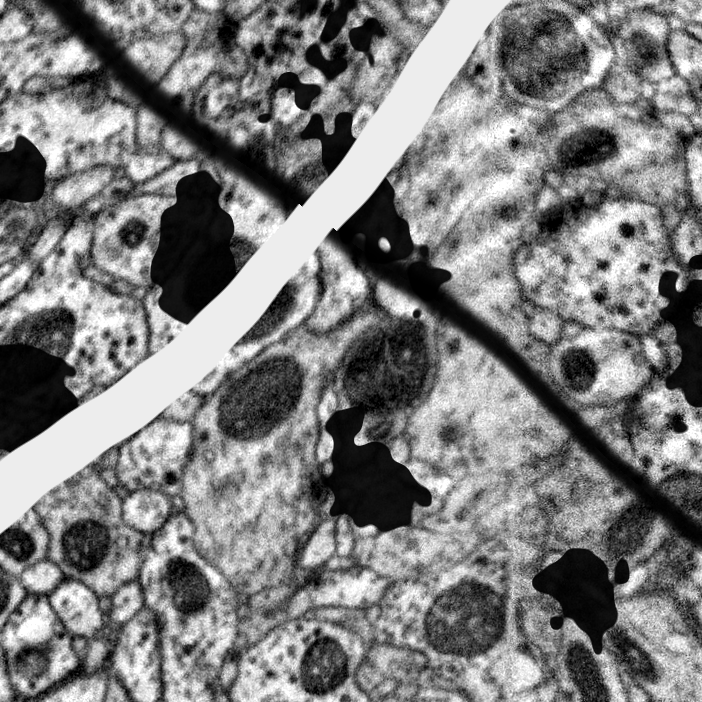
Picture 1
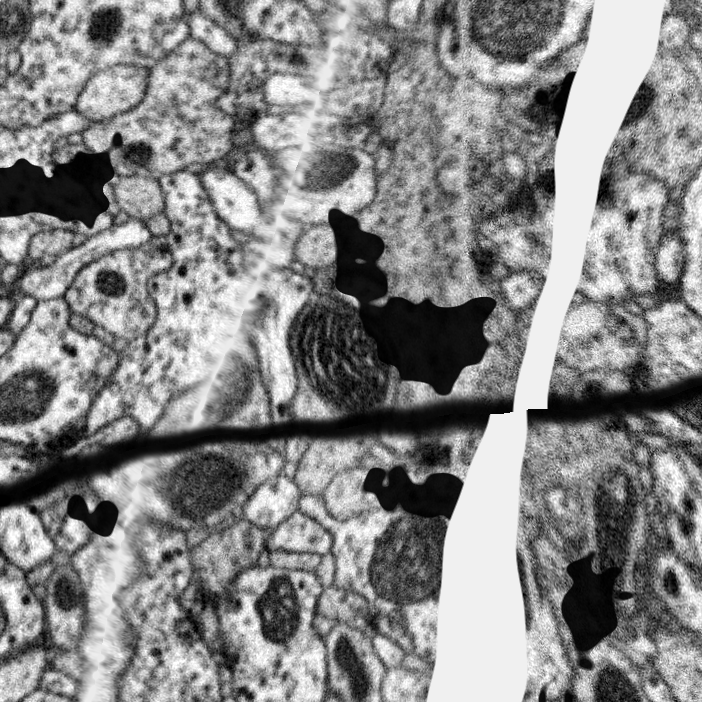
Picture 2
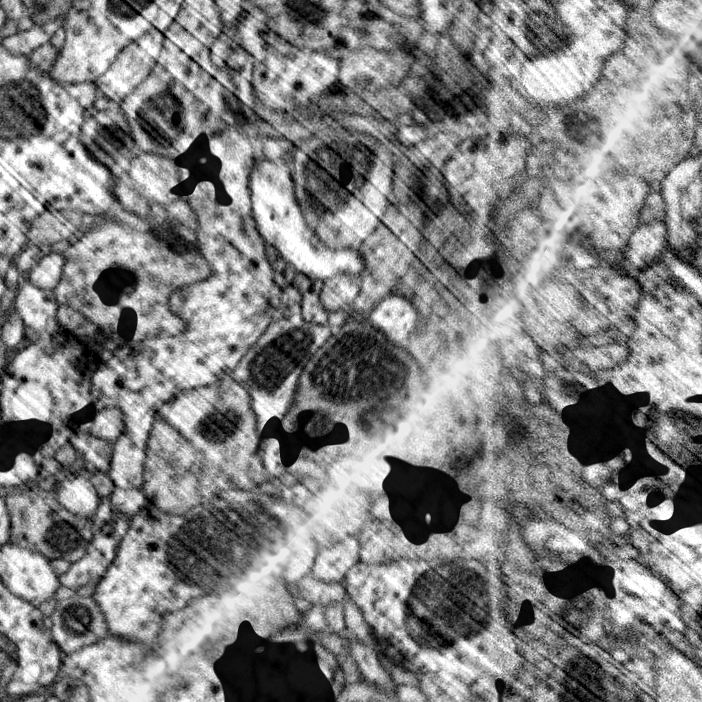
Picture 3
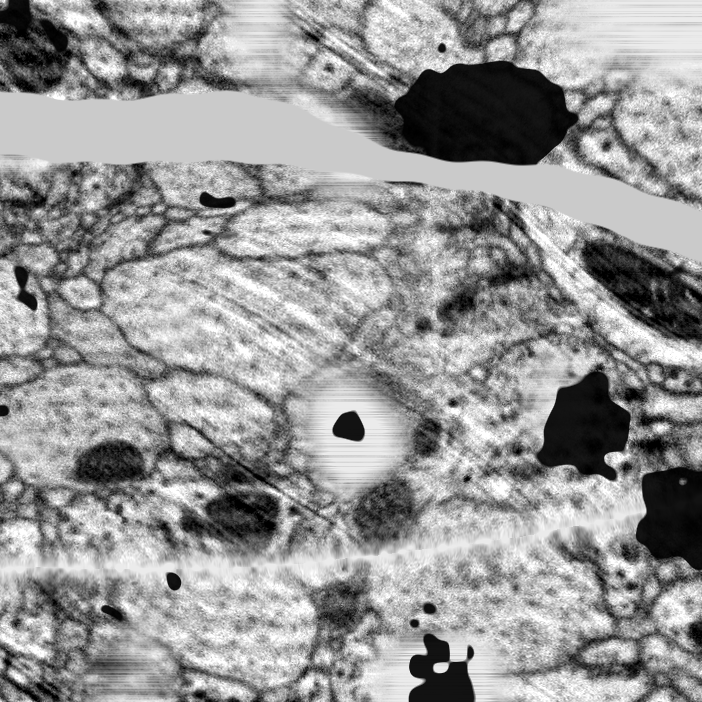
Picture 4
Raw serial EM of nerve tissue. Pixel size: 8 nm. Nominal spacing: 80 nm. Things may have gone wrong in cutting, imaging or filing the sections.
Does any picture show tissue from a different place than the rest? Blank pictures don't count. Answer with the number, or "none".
4

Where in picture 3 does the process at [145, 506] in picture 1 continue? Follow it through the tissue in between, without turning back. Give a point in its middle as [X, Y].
[78, 494]

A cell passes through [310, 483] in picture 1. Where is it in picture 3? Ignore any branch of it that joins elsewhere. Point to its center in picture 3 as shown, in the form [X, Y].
[207, 442]

